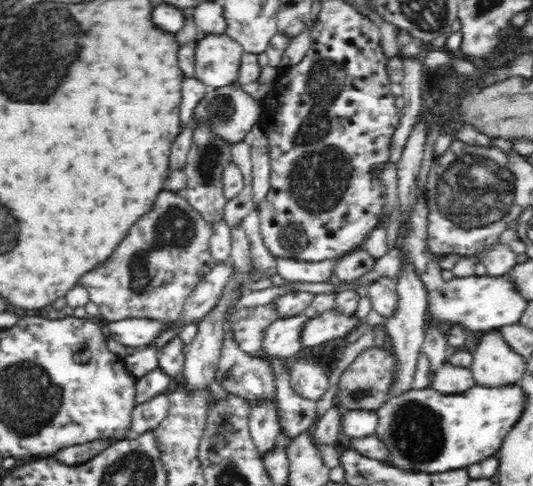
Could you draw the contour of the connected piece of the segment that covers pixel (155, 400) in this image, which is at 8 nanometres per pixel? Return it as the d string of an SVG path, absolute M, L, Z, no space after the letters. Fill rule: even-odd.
M167 393L153 396L145 402L136 402L132 414L133 432L145 432L149 428L158 427L164 416L167 416L167 408L169 408Z

